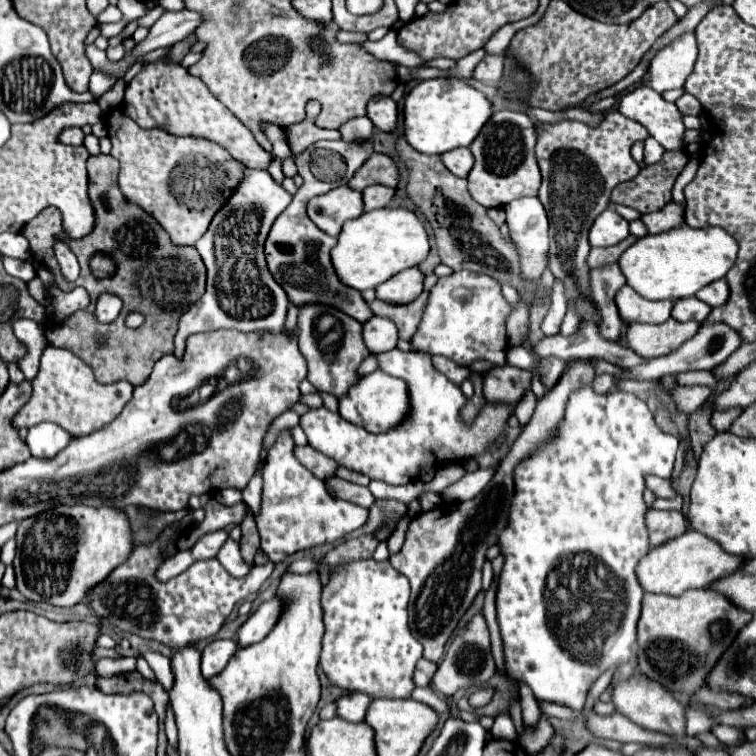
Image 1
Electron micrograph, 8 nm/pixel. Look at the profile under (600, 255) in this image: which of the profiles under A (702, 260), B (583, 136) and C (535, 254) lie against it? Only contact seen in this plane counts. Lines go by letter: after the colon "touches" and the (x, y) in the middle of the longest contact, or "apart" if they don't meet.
A: touches (626, 249)
B: touches (587, 258)
C: apart

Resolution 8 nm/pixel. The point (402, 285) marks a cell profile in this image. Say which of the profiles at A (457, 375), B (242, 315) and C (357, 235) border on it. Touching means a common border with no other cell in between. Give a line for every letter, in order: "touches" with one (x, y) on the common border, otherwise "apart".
A: apart
B: apart
C: touches (396, 273)

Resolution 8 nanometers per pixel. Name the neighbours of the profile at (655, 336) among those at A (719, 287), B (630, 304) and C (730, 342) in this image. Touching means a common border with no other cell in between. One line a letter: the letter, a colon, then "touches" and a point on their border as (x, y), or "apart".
A: apart
B: touches (650, 323)
C: touches (677, 348)

